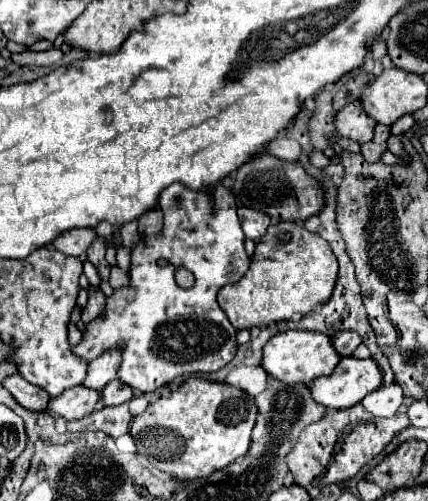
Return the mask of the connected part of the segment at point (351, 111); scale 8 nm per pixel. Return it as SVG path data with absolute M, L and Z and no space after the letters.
M349 103L345 105L341 111L335 113L335 129L341 137L353 139L357 143L367 143L373 139L373 129L375 129L375 121L369 119L369 115L365 115L365 111L361 109L359 103Z

